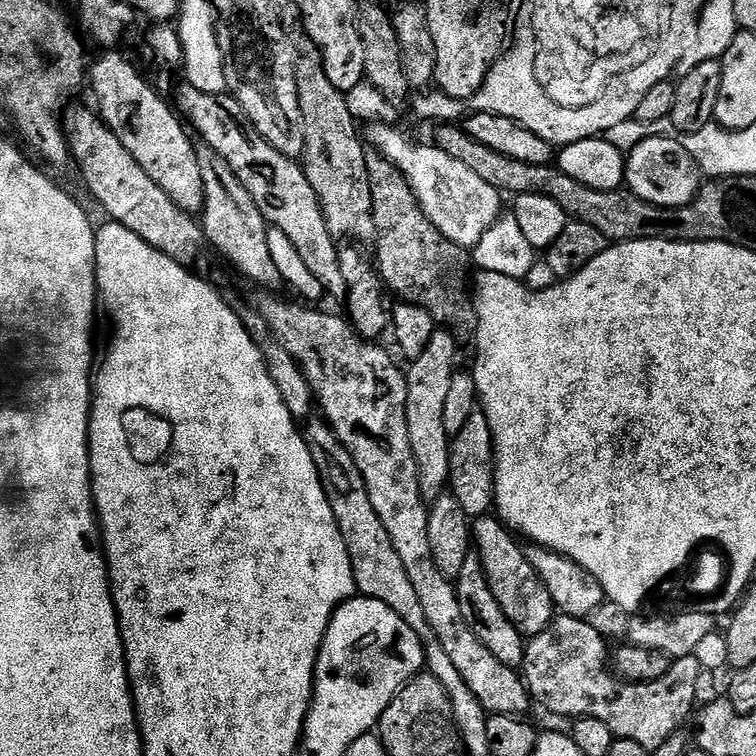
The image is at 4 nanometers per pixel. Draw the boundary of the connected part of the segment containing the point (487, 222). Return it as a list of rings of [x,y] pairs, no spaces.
[[[374,122],[367,128],[364,132],[365,141],[371,149],[392,162],[407,179],[407,184],[411,186],[427,220],[448,241],[465,250],[474,249],[502,215],[503,197],[497,188],[490,186],[474,173],[474,170],[435,145],[420,146],[408,142],[403,134],[390,127],[389,123]]]

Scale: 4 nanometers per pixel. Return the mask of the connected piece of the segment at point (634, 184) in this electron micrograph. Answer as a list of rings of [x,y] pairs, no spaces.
[[[649,137],[627,153],[624,178],[627,191],[631,192],[633,196],[636,196],[639,200],[644,200],[647,204],[657,204],[660,208],[686,206],[695,198],[702,187],[702,173],[696,166],[695,158],[686,154],[686,150],[682,150],[678,140],[670,140],[664,137]]]

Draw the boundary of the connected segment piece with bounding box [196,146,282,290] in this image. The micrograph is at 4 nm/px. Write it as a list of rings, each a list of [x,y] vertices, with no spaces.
[[[200,146],[196,154],[198,166],[202,166],[202,227],[205,241],[211,247],[213,244],[250,283],[261,284],[264,290],[281,287],[282,277],[278,266],[274,266],[274,254],[270,254],[270,225],[264,220],[262,210],[254,206],[254,198],[250,198],[246,186],[238,182],[234,170],[230,170],[228,163],[214,154],[214,150]]]

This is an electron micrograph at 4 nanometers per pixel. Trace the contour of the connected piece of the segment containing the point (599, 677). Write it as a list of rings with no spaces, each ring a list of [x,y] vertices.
[[[557,615],[542,634],[531,637],[524,646],[524,663],[522,679],[528,695],[536,700],[548,712],[567,718],[598,718],[610,726],[613,737],[638,742],[638,746],[654,750],[662,746],[670,737],[681,731],[680,723],[697,707],[696,687],[700,684],[702,669],[695,655],[681,656],[673,659],[669,672],[656,681],[644,683],[627,683],[617,678],[610,671],[610,648],[603,636],[588,624],[587,619],[579,616]]]

